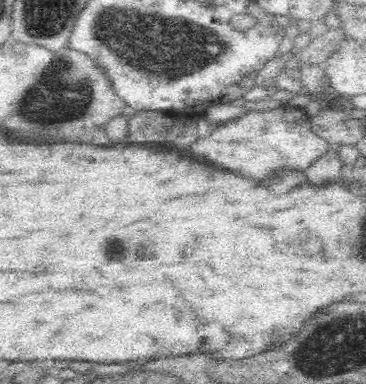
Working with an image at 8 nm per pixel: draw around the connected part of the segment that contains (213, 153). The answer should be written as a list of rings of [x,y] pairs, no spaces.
[[[316,95],[284,99],[278,105],[261,110],[251,106],[249,111],[240,116],[224,120],[213,125],[211,136],[200,140],[196,146],[208,152],[198,152],[192,146],[192,152],[198,156],[206,156],[218,166],[228,170],[238,170],[240,174],[250,174],[252,178],[262,178],[266,170],[276,170],[278,166],[308,168],[318,156],[329,152],[330,146],[317,138],[308,125],[308,116],[316,114],[323,99]]]

